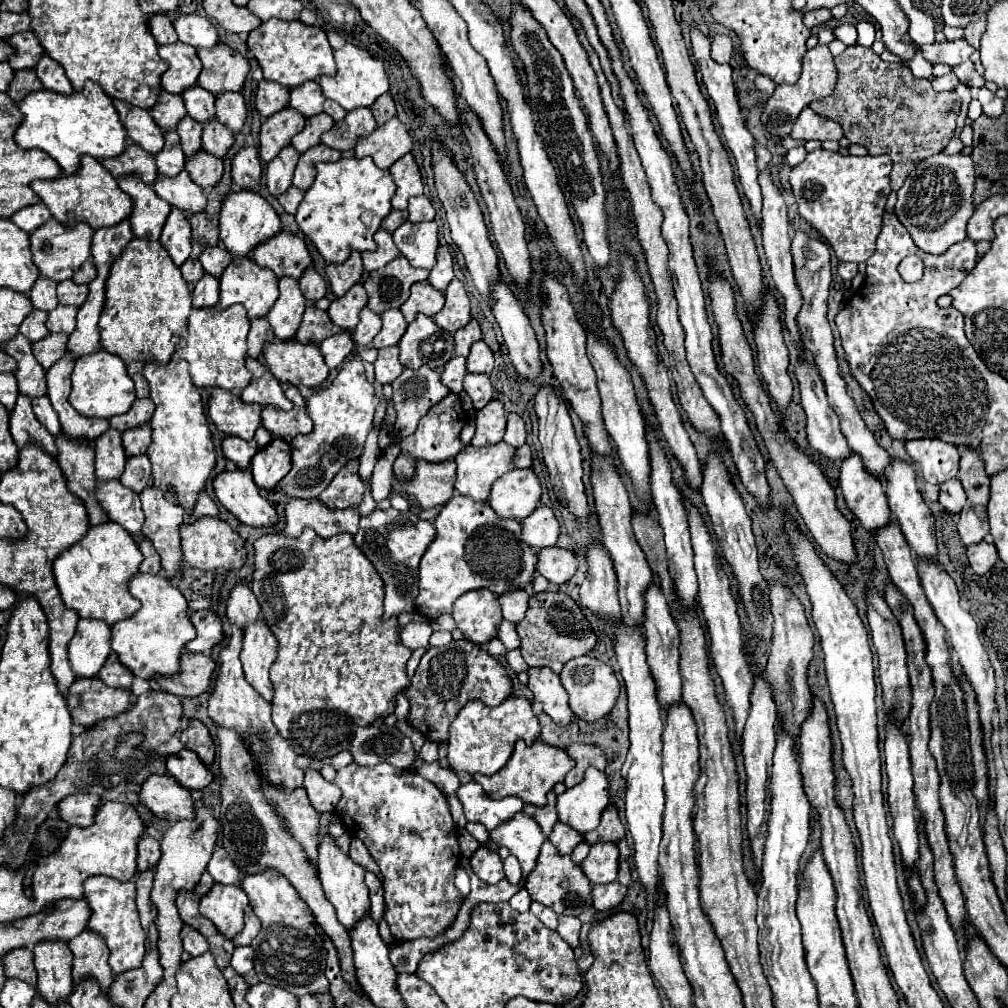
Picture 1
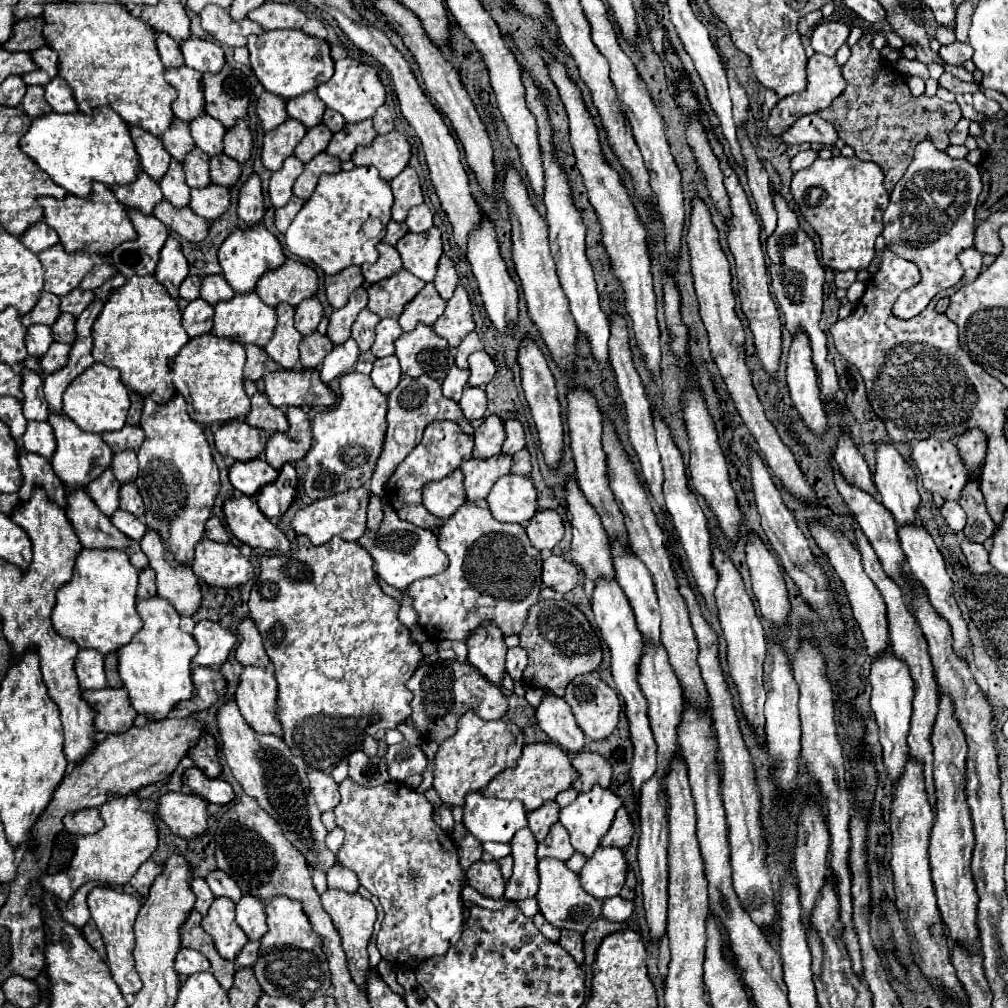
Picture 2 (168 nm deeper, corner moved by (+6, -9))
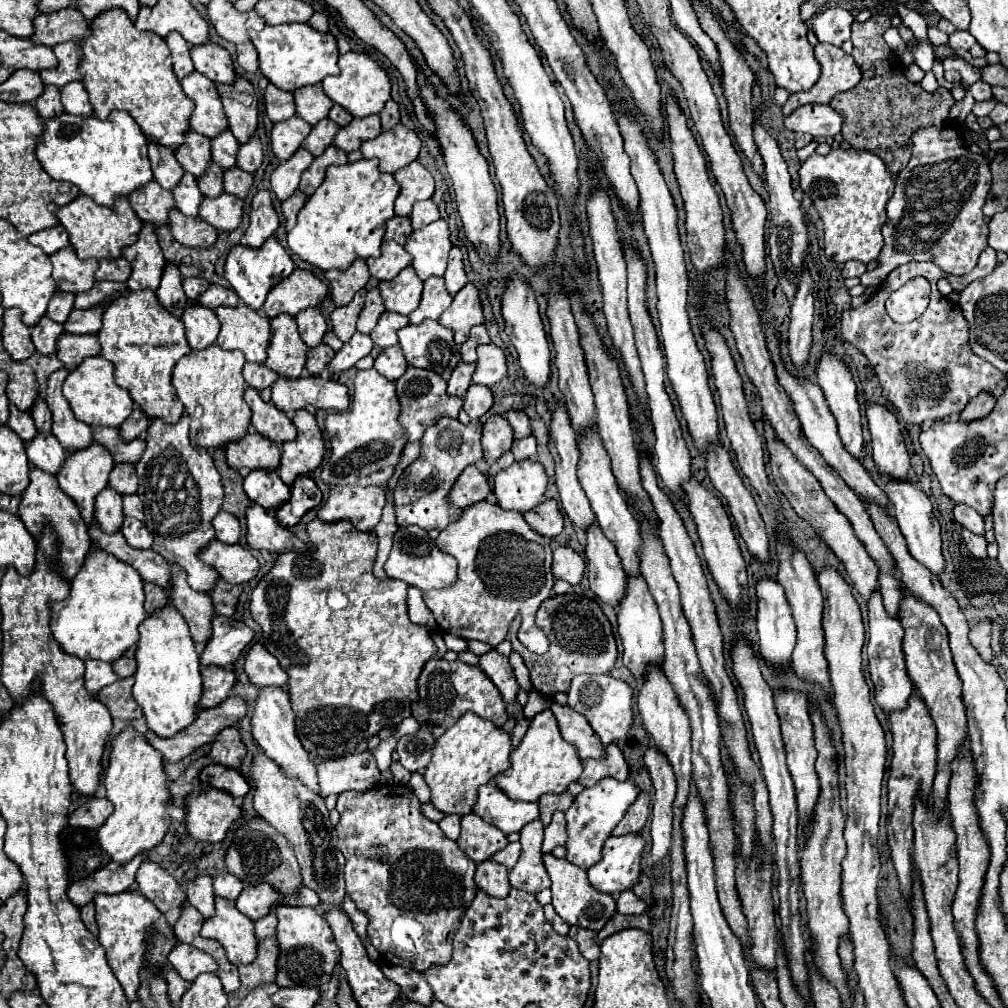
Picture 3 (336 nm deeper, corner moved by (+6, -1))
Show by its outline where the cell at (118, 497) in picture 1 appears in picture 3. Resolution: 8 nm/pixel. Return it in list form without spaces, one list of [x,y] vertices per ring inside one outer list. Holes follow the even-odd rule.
[[[124,518],[122,536],[132,548],[152,548],[152,534],[148,534],[146,526],[136,518]]]

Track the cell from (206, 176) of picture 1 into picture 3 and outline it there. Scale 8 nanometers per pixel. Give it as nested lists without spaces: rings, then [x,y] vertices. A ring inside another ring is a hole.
[[[230,194],[218,198],[204,198],[200,204],[200,218],[214,226],[218,232],[232,232],[240,226],[244,216],[244,204]]]

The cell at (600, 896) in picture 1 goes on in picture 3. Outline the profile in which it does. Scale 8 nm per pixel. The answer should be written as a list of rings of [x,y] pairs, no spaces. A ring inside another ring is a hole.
[[[624,890],[622,894],[618,894],[616,902],[620,914],[642,914],[646,910],[646,904],[632,890]]]

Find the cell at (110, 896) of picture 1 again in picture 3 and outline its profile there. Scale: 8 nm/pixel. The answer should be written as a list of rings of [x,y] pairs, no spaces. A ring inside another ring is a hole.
[[[120,892],[120,894],[98,894],[94,898],[96,904],[96,924],[98,924],[98,942],[106,950],[106,958],[110,968],[114,970],[116,978],[120,980],[126,998],[138,1000],[140,988],[140,970],[144,966],[152,968],[166,968],[168,954],[176,946],[176,936],[172,926],[166,922],[164,914],[142,894],[138,892]]]

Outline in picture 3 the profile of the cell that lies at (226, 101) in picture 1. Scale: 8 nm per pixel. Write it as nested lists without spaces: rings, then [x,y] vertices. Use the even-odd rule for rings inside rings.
[[[254,136],[250,142],[240,146],[240,150],[238,150],[238,168],[240,170],[254,174],[260,168],[262,160],[264,160],[264,154],[262,154],[262,144],[260,144],[258,136]]]

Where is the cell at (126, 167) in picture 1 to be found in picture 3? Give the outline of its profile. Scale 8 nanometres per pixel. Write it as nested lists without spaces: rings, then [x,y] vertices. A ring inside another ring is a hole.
[[[152,182],[152,186],[144,186],[144,190],[138,190],[128,200],[134,212],[144,222],[150,222],[154,226],[168,224],[168,212],[176,206],[174,196],[168,190],[160,188],[156,182]]]

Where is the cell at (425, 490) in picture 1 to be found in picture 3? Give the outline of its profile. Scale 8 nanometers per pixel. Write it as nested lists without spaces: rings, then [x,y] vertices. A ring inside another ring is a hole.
[[[468,466],[460,478],[456,480],[456,486],[452,488],[452,494],[448,496],[448,500],[460,508],[468,508],[474,502],[486,500],[486,496],[490,494],[490,484],[488,484],[488,476],[482,474],[476,466]]]

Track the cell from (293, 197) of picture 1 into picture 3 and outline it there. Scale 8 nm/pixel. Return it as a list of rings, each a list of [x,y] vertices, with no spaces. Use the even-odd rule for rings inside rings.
[[[296,190],[288,200],[282,202],[282,214],[286,218],[286,228],[294,228],[296,226],[296,216],[300,212],[300,208],[306,204],[306,194]]]

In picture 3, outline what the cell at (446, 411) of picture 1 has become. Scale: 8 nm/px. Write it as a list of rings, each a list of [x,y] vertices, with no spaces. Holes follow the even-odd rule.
[[[440,418],[436,426],[430,426],[424,432],[420,458],[406,468],[406,472],[396,482],[394,488],[398,526],[416,524],[424,530],[432,528],[444,530],[450,522],[456,522],[462,516],[462,508],[452,506],[448,502],[448,492],[452,490],[460,472],[482,458],[480,440],[482,440],[482,424],[478,420],[462,424],[460,420],[454,418]]]

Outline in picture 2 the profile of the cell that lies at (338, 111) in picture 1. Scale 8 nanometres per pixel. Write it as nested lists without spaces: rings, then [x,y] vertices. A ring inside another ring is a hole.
[[[326,108],[326,112],[324,112],[324,120],[322,120],[322,122],[324,122],[332,132],[342,130],[342,126],[346,124],[344,118],[342,118],[342,114],[336,112],[336,110],[330,110],[330,108]]]

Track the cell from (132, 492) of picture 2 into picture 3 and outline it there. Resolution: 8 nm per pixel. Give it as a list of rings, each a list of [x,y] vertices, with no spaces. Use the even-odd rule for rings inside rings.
[[[136,494],[124,498],[124,516],[132,516],[132,518],[140,518],[142,516],[142,502]]]

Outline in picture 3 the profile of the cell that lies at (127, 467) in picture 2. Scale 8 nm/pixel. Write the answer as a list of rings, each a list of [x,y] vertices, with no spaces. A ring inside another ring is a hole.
[[[114,466],[112,474],[110,474],[110,486],[112,486],[120,496],[136,494],[138,478],[136,478],[134,466]]]

